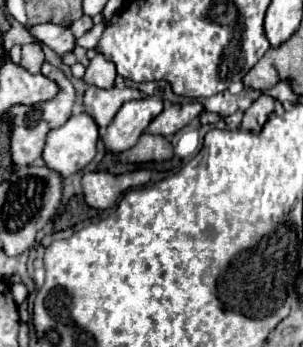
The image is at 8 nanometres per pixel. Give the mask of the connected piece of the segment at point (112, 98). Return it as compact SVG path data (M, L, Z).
M88 87L88 91L84 93L84 111L94 117L94 121L98 123L100 129L106 129L108 123L118 113L118 109L126 101L134 101L140 97L142 97L140 91L132 89L132 87L126 87L126 89Z

